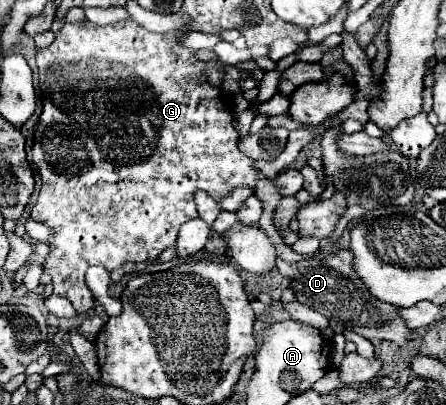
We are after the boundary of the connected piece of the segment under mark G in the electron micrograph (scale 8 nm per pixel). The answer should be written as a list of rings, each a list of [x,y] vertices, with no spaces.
[[[123,20],[109,26],[95,26],[91,22],[83,24],[65,24],[51,46],[37,50],[37,66],[39,66],[39,88],[43,98],[43,114],[35,126],[35,144],[33,144],[33,162],[41,176],[41,192],[39,200],[31,210],[31,218],[37,222],[47,224],[53,230],[53,236],[49,240],[51,252],[47,260],[43,262],[43,270],[51,274],[53,294],[67,298],[79,314],[87,314],[95,308],[95,298],[91,290],[85,284],[85,272],[89,266],[103,266],[105,270],[119,268],[123,262],[153,262],[159,258],[159,254],[177,242],[179,226],[197,218],[197,206],[193,200],[193,194],[197,190],[205,190],[211,198],[221,200],[227,196],[233,188],[249,184],[255,186],[259,178],[265,178],[261,172],[253,170],[253,160],[241,154],[237,148],[239,134],[233,128],[233,110],[223,100],[221,90],[211,86],[207,78],[201,74],[203,68],[209,64],[195,60],[193,50],[179,44],[179,38],[183,34],[155,34],[145,28],[141,28],[133,20]]]

